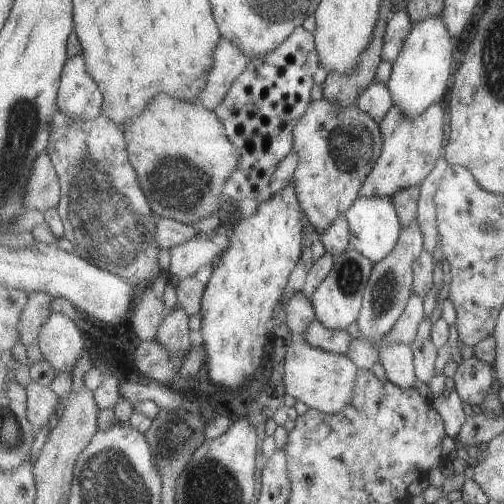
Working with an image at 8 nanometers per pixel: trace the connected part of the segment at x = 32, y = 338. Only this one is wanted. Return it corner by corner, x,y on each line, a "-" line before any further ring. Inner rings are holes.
32,292
30,294
30,299
20,322
21,342
25,346
32,347
39,344
42,326
52,315
49,306
51,306
53,300
55,300
55,297
49,293

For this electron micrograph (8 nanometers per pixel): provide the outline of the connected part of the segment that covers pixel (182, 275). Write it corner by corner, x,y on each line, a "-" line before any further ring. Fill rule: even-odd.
198,234
193,239
189,239
186,243
169,249
171,263
168,277
171,281
182,281
195,276
195,274
197,274
197,272
199,272
203,267
210,267
213,269
222,253
223,250
210,241
209,236

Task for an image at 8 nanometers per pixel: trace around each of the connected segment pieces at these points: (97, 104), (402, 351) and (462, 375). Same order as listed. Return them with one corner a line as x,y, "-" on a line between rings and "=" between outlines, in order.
83,54
69,58
58,90
58,110
72,119
97,119
103,114
103,101
102,90
87,72
=
396,344
379,350
387,380
404,389
415,386
416,375
415,355
410,345
=
474,355
461,361
453,379
464,402
481,409
493,388
494,366

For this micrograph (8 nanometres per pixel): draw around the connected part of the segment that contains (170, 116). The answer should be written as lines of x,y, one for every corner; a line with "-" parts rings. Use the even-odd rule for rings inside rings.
160,93
142,115
131,120
131,124
127,122
121,129
128,142
131,164
138,172
143,190
157,216
195,224
216,211
221,212
219,196
242,162
242,154
240,148
227,136
226,126
217,112
209,110
201,102
190,103

